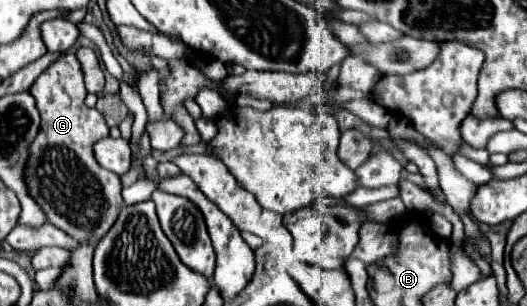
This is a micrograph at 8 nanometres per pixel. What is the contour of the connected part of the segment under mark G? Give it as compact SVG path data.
M73 53L61 55L37 77L30 92L37 101L37 109L41 113L41 129L35 143L31 145L31 157L25 169L29 193L45 211L45 215L49 217L49 223L53 223L55 227L59 227L61 231L65 231L79 243L97 245L103 239L103 235L111 229L111 225L115 223L115 217L119 215L123 207L123 199L121 199L123 183L119 175L103 169L93 155L93 145L109 135L109 127L97 109L89 109L83 103L87 91L83 85L83 71L79 67L77 57Z

